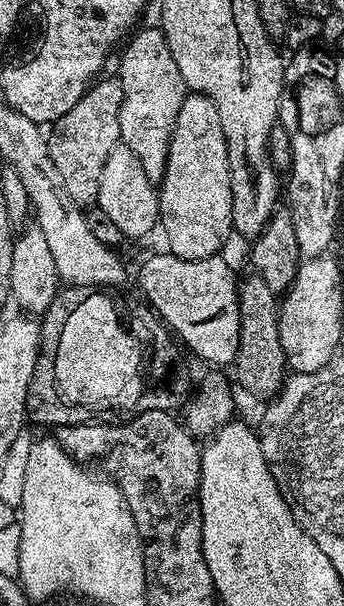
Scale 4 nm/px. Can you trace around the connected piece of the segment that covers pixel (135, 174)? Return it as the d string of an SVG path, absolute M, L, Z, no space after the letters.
M117 144L107 155L107 163L103 163L103 175L99 179L99 195L97 205L107 211L107 219L123 231L126 238L145 237L159 225L161 216L161 198L158 186L151 179L147 179L147 171L143 171L143 163L139 163L137 156L122 144Z

